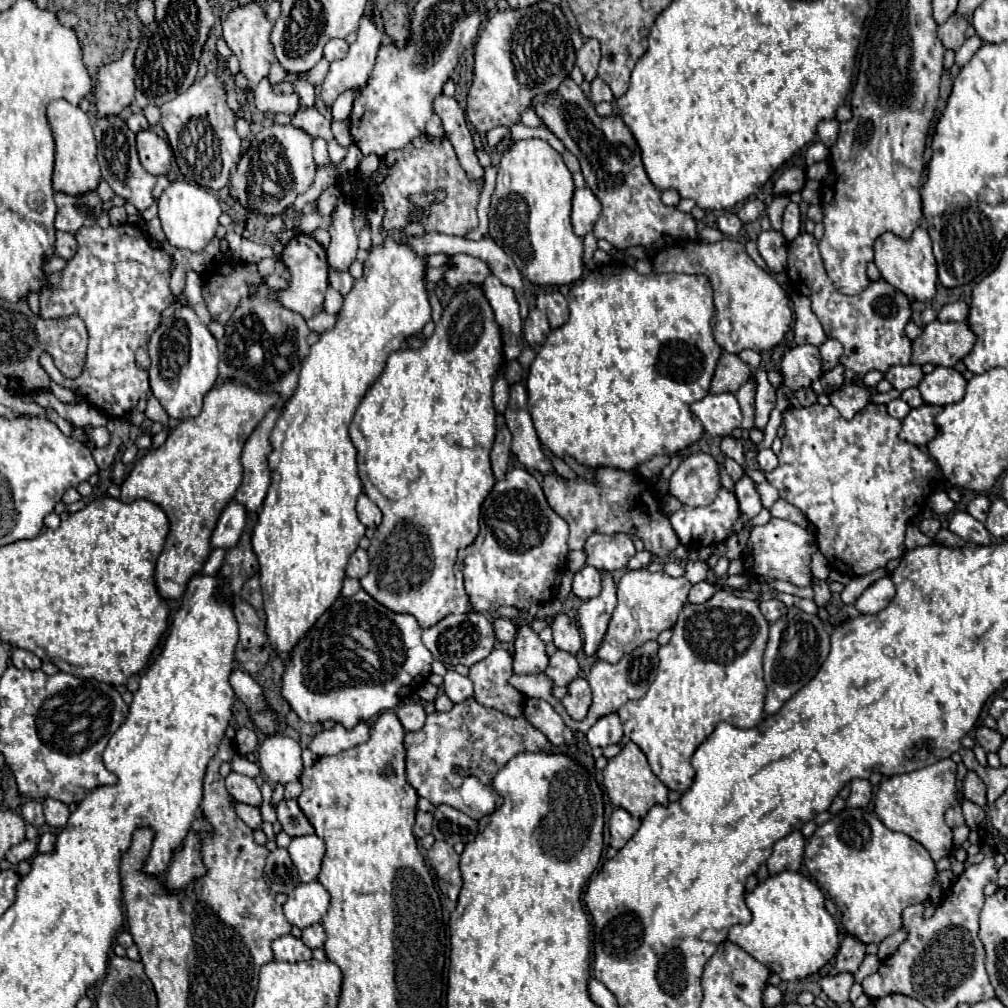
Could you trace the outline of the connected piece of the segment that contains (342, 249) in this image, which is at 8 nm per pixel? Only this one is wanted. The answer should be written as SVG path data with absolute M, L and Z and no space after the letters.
M340 200L334 208L334 222L330 226L330 246L326 248L330 268L348 272L350 264L356 260L356 252L358 238L352 226L352 204Z

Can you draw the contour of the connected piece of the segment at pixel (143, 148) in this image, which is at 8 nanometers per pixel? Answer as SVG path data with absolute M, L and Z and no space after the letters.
M144 130L136 134L136 148L140 154L142 166L154 174L162 176L170 170L170 160L172 160L172 150L166 140L162 140L158 134L152 130Z

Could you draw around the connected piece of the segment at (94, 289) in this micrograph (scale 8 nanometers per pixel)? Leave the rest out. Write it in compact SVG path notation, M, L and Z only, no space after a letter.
M110 224L108 228L84 226L76 232L74 238L78 242L76 254L66 262L64 270L48 276L48 286L40 292L40 316L64 318L70 314L78 314L84 320L88 328L84 370L78 374L78 378L66 378L54 366L52 356L48 352L40 356L40 364L56 384L70 388L76 394L82 394L92 406L96 406L106 416L122 418L128 416L128 412L136 408L140 400L148 400L148 396L152 394L148 384L148 372L136 364L136 350L146 348L150 334L160 324L162 312L176 300L168 286L172 276L172 256L162 246L150 242L144 230L136 224L120 224L120 226Z

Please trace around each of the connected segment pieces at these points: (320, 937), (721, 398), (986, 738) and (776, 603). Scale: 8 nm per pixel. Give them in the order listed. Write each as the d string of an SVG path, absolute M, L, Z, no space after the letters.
M312 924L308 928L302 930L302 942L308 946L308 948L322 948L324 946L324 940L326 940L326 932L322 928L322 924Z
M708 394L694 402L692 412L700 418L704 430L712 436L730 436L742 422L742 412L734 394Z
M978 726L974 738L986 752L998 752L998 748L1002 744L1002 736L996 730L990 730L986 726Z
M772 598L772 600L760 602L760 610L762 610L762 614L764 614L764 618L766 618L768 622L776 622L780 616L784 616L784 614L788 612L788 606L786 606L784 602Z

